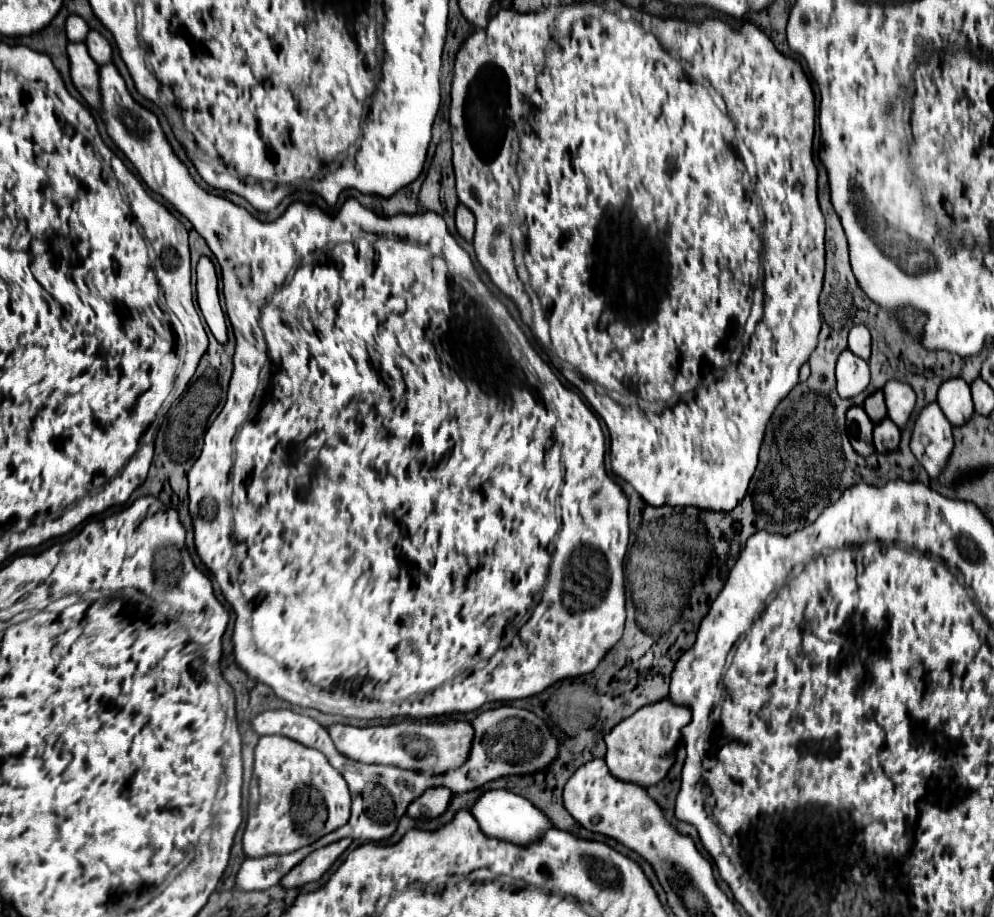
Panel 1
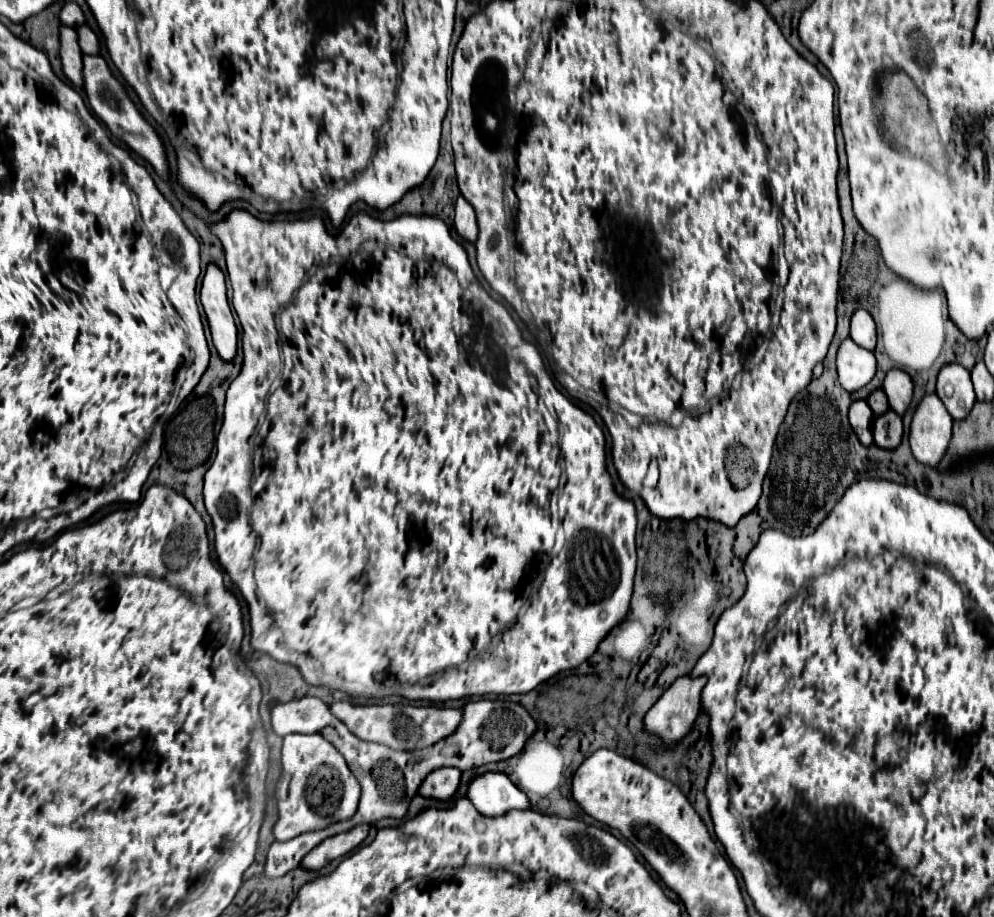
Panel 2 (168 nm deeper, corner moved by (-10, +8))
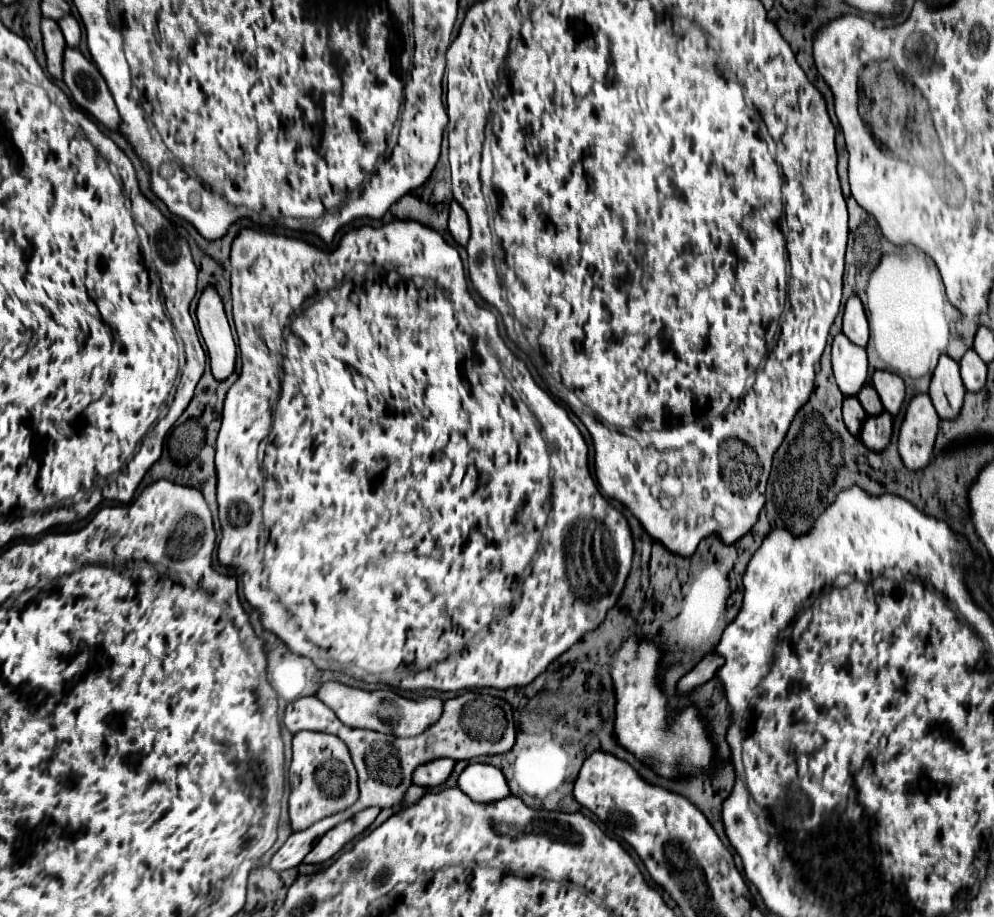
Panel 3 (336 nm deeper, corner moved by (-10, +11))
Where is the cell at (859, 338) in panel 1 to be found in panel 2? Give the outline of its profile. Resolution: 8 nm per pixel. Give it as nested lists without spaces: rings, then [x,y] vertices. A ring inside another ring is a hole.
[[[860,308],[860,310],[856,310],[852,314],[850,338],[858,346],[864,346],[866,350],[874,350],[874,346],[876,346],[876,324],[874,324],[874,320],[872,320],[868,310]]]

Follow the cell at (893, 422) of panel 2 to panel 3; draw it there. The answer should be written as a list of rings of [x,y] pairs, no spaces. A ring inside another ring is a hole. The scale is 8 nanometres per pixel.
[[[888,411],[870,415],[862,425],[860,441],[864,441],[864,445],[868,445],[872,451],[884,451],[892,439],[892,425],[892,415]]]

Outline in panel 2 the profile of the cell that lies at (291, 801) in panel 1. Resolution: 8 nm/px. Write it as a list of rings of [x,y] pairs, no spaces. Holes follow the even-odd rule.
[[[288,734],[282,746],[282,776],[288,778],[288,790],[278,798],[280,818],[274,836],[280,842],[292,840],[304,832],[322,830],[334,822],[354,816],[360,800],[360,784],[350,772],[344,756],[320,734]]]

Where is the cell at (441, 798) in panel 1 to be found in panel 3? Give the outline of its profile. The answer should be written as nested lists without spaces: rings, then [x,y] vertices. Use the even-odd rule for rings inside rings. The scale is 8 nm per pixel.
[[[436,759],[436,761],[416,769],[412,779],[420,787],[438,787],[450,777],[450,773],[454,771],[454,765],[456,765],[456,761],[452,761],[452,759]]]

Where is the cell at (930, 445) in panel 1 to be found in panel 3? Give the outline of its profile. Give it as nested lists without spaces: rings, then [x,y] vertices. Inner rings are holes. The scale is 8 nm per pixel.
[[[918,393],[906,407],[906,417],[898,437],[898,451],[908,469],[920,471],[930,463],[938,435],[938,423],[940,417],[930,395]]]

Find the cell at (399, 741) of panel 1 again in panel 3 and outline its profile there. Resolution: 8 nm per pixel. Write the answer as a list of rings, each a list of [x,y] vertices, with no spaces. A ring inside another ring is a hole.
[[[330,681],[324,683],[316,693],[336,715],[338,719],[348,727],[360,727],[360,729],[372,729],[396,737],[416,737],[422,735],[428,727],[432,727],[444,713],[444,703],[438,697],[424,697],[424,699],[406,699],[402,695],[396,695],[390,689],[380,691],[362,691],[354,687],[346,687],[342,683]]]

